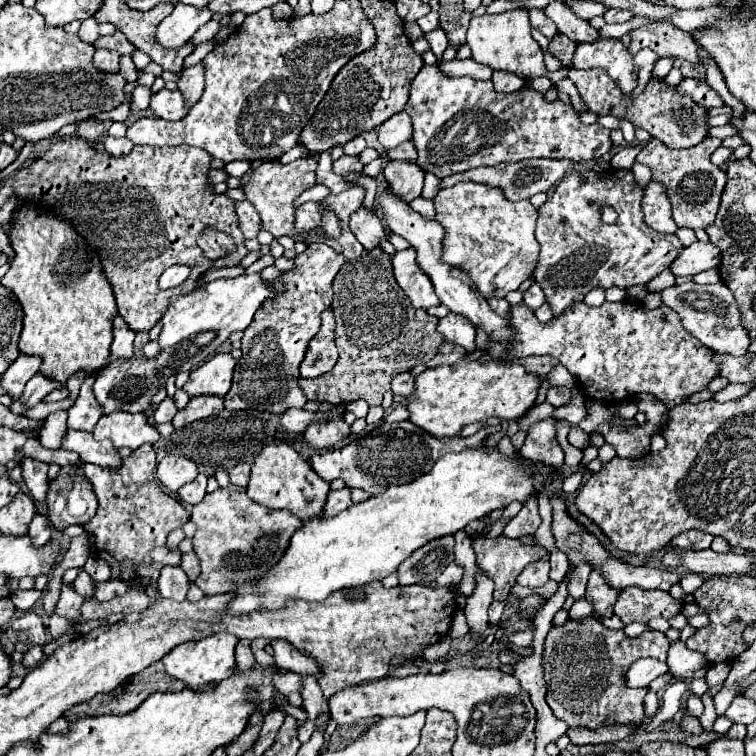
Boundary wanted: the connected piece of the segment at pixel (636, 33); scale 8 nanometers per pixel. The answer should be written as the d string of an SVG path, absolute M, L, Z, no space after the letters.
M646 23L628 33L632 37L628 51L634 55L644 47L650 47L658 57L680 57L690 63L700 63L696 49L698 45L690 37L690 33L670 25L670 23Z

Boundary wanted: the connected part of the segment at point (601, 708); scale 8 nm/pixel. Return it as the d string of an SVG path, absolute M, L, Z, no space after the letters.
M588 617L582 623L576 623L574 629L564 629L564 627L552 627L552 631L546 637L544 643L544 681L548 685L546 701L554 715L562 721L568 723L568 727L584 727L584 729L598 729L606 725L638 725L644 721L644 709L642 709L642 699L648 693L648 689L630 689L626 687L624 673L628 667L640 659L640 657L652 657L658 661L666 661L670 641L664 633L660 631L650 631L644 633L642 637L630 639L624 631L614 631L604 627L598 619Z

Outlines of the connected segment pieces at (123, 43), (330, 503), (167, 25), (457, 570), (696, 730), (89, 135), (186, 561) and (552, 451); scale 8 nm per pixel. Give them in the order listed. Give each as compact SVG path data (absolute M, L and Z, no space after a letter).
M116 31L114 35L108 35L108 37L100 37L96 43L94 43L96 49L110 49L110 51L118 51L120 55L128 55L134 51L134 45L126 39L124 33Z
M344 487L340 491L330 491L328 497L326 497L326 505L322 509L322 517L334 517L350 505L352 505L352 499L350 499L350 489L348 487Z
M176 3L174 11L158 25L154 41L166 49L178 49L210 19L210 9L196 9L184 3Z
M452 562L444 571L439 575L434 583L420 581L420 585L430 585L432 587L443 587L446 585L458 586L463 577L463 569L455 562Z
M684 715L682 721L680 721L680 725L684 727L686 733L692 733L692 735L700 735L700 733L702 733L702 727L700 727L698 719L692 717L692 715Z
M96 119L78 121L76 125L78 125L78 127L76 127L76 135L78 135L80 139L88 139L90 143L92 143L92 141L96 141L98 137L102 137L102 133L104 133L102 123L100 123L100 121L96 121Z
M194 551L182 555L180 567L188 573L188 579L190 579L190 581L196 581L196 579L198 579L198 575L200 575L200 561L198 561L198 557L196 557Z
M555 419L540 421L536 427L530 429L520 453L532 461L544 461L550 467L562 467L562 447L556 441Z

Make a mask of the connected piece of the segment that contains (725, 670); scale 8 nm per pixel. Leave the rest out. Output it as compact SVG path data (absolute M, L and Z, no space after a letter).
M719 662L712 664L707 671L705 678L708 681L709 687L717 685L718 683L724 683L731 669L731 663Z

